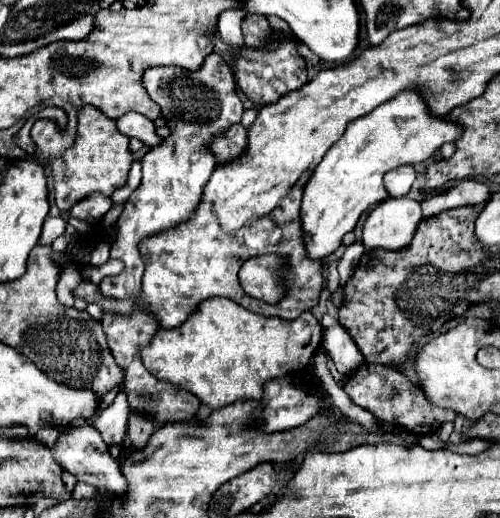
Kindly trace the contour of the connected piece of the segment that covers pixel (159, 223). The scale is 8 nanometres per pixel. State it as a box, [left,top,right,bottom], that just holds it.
[99,53,245,301]

